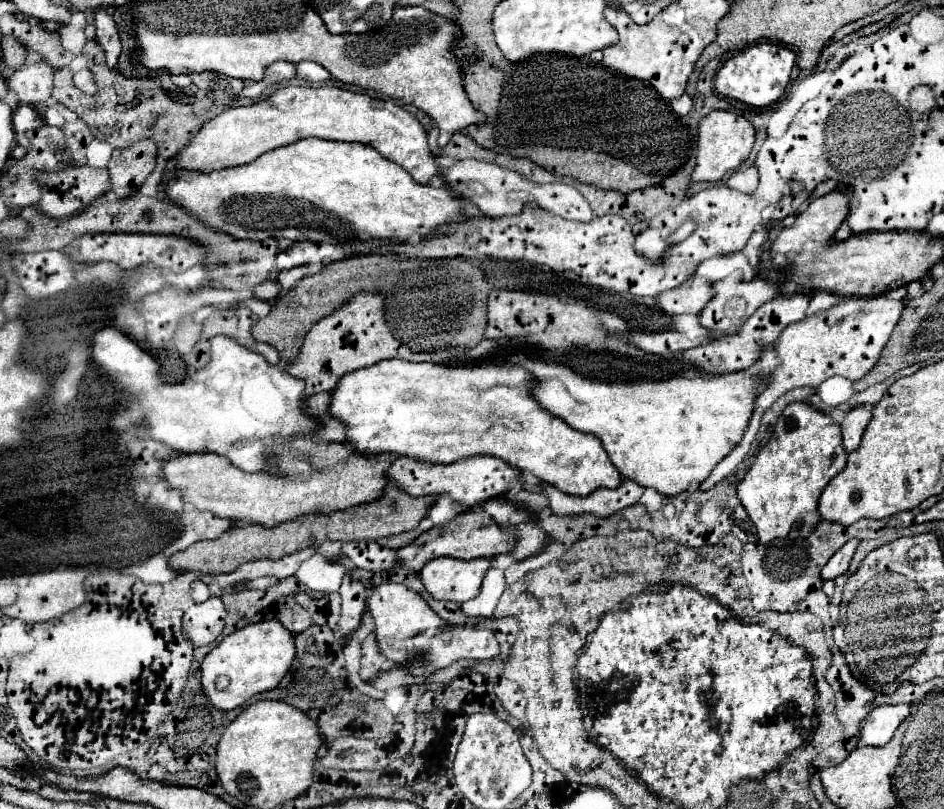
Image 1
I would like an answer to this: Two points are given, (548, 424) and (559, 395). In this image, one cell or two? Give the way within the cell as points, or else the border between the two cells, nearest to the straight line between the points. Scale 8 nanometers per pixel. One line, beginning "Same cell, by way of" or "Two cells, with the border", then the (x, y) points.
Two cells, with the border (538, 378), (539, 385), (535, 390), (535, 398), (544, 409), (547, 409), (552, 415), (561, 417), (564, 421), (568, 422), (568, 425), (576, 429)

